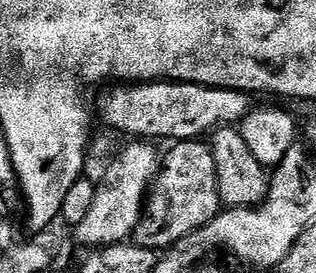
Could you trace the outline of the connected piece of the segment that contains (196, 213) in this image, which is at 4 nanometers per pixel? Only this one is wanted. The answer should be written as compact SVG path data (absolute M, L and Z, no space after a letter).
M181 139L173 142L169 147L172 148L166 153L163 152L160 169L148 188L148 197L144 201L144 212L140 214L140 220L134 232L136 244L157 253L175 247L188 235L193 235L198 229L202 229L210 221L214 221L214 217L222 210L211 146L200 139Z

